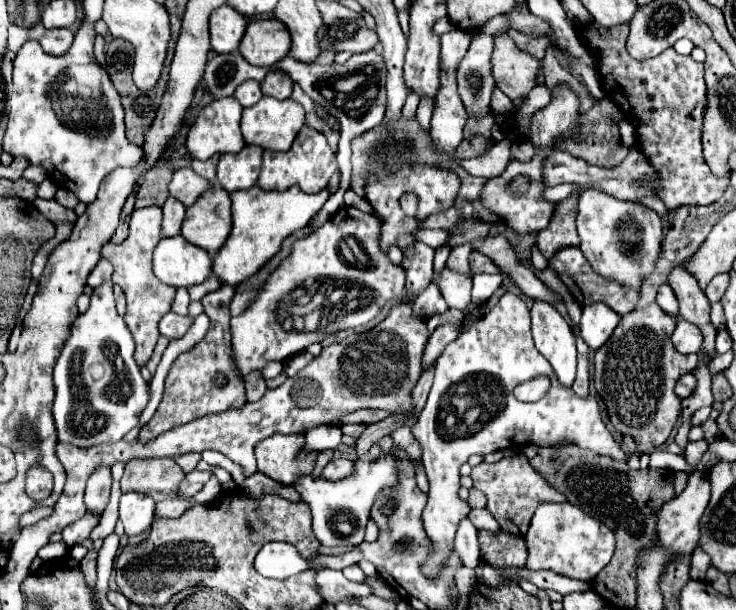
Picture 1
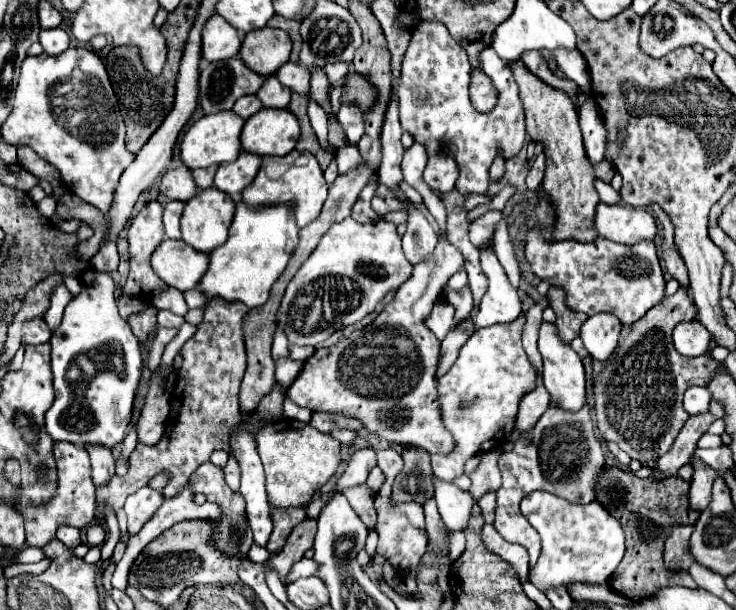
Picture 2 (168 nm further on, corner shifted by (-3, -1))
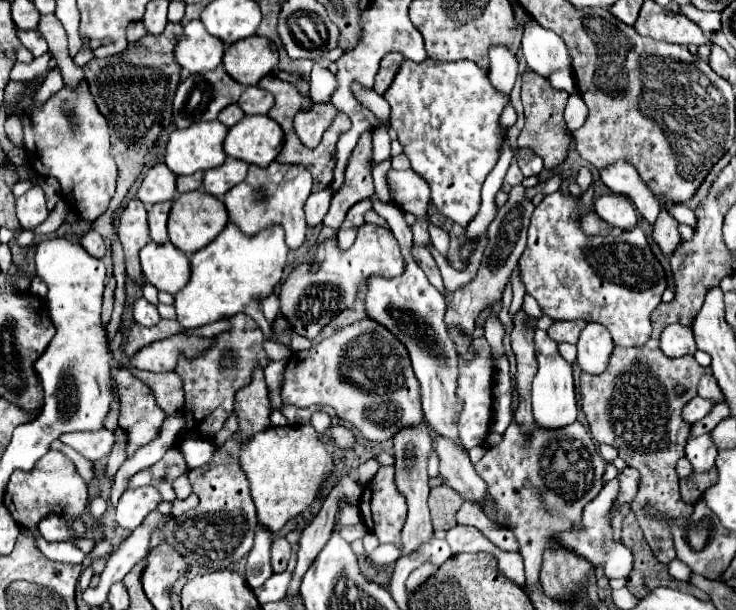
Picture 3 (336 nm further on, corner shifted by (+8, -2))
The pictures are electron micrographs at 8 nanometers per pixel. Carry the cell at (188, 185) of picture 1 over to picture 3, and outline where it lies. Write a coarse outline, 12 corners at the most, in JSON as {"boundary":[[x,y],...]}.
{"boundary":[[165,164],[149,168],[137,190],[143,204],[177,196],[175,174]]}

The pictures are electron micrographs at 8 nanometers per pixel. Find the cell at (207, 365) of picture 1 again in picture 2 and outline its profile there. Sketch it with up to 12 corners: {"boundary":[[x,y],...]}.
{"boundary":[[212,297],[156,445],[96,491],[96,523],[160,471],[174,497],[240,421],[244,303]]}

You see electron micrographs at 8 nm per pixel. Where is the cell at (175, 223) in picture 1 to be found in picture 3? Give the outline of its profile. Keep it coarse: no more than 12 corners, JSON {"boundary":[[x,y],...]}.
{"boundary":[[171,202],[151,204],[147,210],[153,242],[167,242]]}

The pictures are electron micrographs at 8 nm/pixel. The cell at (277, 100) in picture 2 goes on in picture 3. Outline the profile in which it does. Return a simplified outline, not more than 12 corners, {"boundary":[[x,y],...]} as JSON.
{"boundary":[[249,86],[241,94],[245,114],[267,114],[273,96],[259,86]]}

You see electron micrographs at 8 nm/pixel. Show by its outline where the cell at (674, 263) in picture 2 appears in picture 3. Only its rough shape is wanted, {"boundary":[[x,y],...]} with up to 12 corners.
{"boundary":[[665,210],[653,224],[653,238],[665,256],[681,244],[675,218]]}

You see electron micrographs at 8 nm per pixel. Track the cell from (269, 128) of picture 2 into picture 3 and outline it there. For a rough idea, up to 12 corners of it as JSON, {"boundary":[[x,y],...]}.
{"boundary":[[269,116],[229,128],[227,156],[267,168],[283,146]]}

